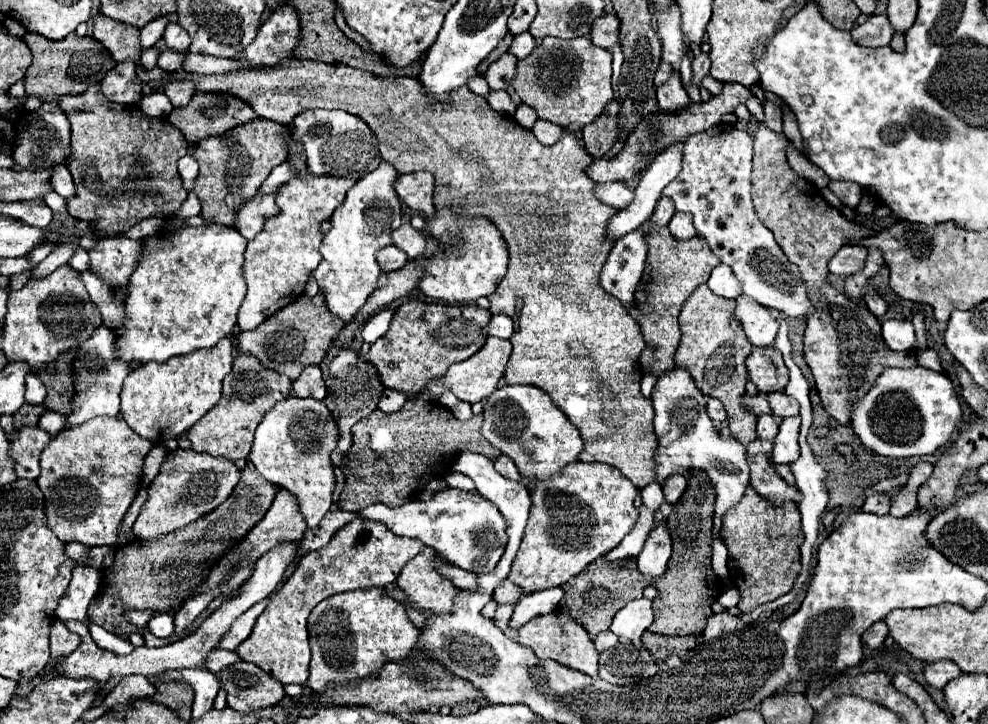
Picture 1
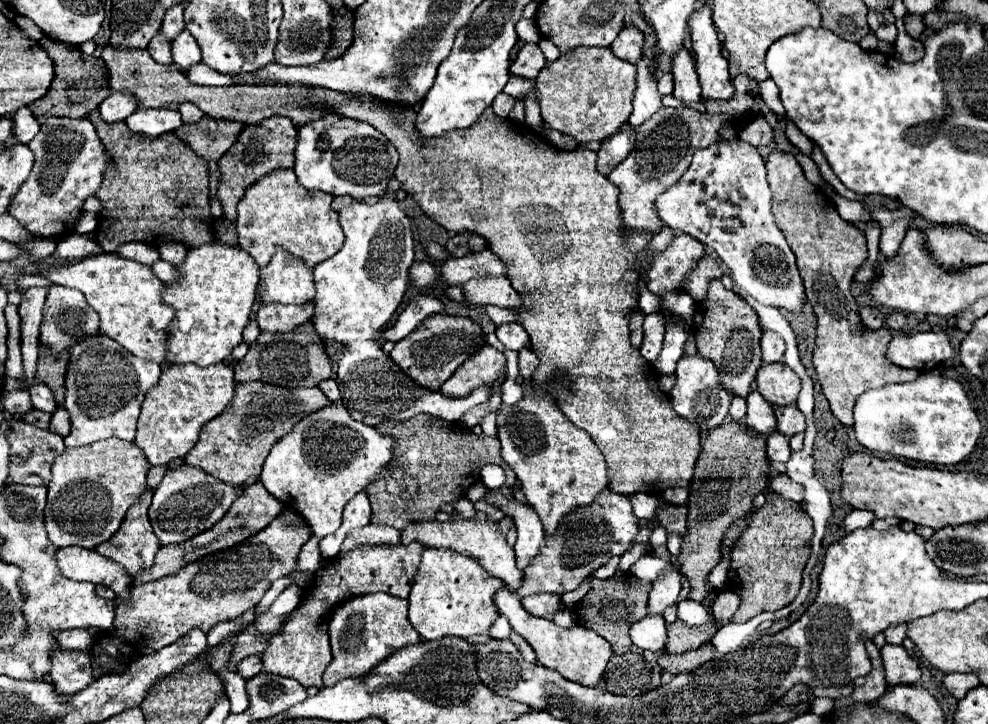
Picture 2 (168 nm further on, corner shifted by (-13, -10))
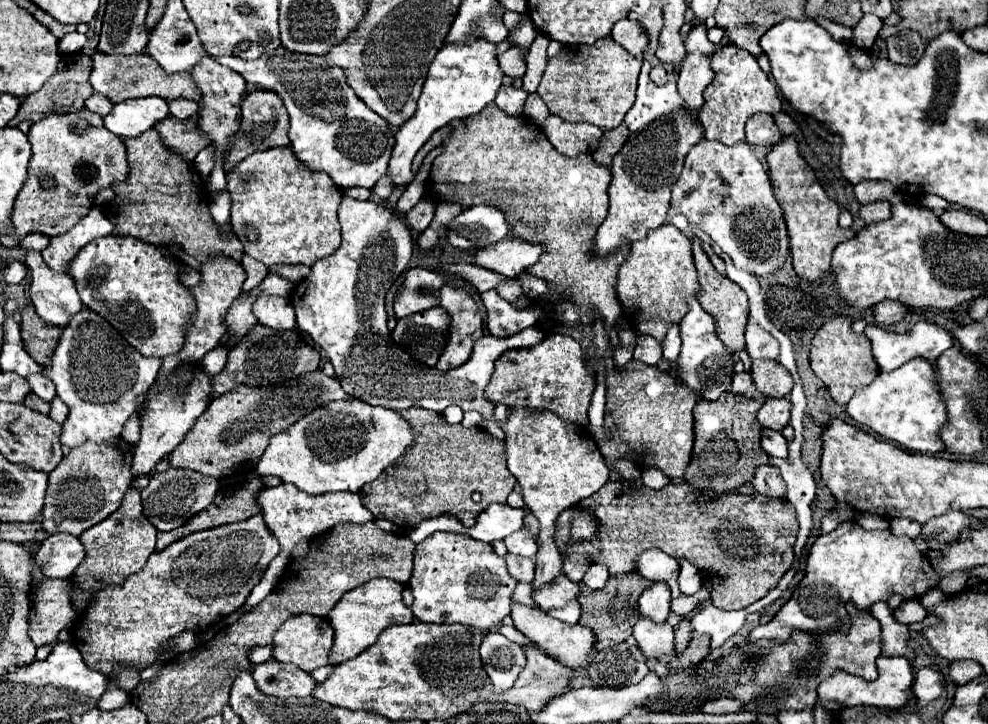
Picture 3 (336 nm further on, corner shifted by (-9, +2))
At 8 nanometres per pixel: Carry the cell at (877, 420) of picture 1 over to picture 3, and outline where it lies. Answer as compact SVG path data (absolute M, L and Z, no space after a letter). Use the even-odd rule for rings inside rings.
M910 360L892 372L880 372L872 384L856 390L848 402L848 414L864 428L918 454L936 454L944 448L938 430L946 424L946 404L934 380L934 368L926 360Z

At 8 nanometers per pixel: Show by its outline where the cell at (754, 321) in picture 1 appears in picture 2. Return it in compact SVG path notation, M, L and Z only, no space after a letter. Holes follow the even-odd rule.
M764 330L762 332L762 362L764 364L772 364L772 362L780 362L786 350L786 344L780 336L776 336L776 332L772 330Z

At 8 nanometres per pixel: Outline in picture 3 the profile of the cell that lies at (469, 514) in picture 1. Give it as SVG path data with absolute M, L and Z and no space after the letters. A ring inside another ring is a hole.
M508 554L506 564L508 564L510 576L516 578L518 582L532 582L534 580L534 560L532 558Z

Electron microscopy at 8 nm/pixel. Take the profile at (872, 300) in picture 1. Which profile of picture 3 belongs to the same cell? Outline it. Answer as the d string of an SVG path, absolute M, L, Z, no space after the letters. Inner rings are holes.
M884 300L884 302L876 304L876 308L874 308L874 320L876 320L880 326L892 326L892 324L900 322L906 312L908 312L908 310L904 310L898 302Z

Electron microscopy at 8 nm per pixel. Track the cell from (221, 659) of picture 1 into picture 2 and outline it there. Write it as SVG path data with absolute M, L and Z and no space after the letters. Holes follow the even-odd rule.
M246 656L242 662L238 662L236 672L240 676L244 676L246 680L256 676L256 674L260 674L262 672L262 660L260 660L260 656Z

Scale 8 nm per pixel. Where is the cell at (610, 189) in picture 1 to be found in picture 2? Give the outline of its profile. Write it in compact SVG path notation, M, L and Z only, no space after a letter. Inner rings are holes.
M736 138L736 140L718 140L708 148L694 152L694 160L686 174L680 178L680 184L668 188L668 192L656 198L656 214L660 220L672 230L684 232L700 240L702 244L716 250L720 260L734 274L734 282L742 286L752 298L756 298L764 306L782 308L788 312L800 312L806 300L804 282L800 280L794 252L786 244L782 230L774 224L774 216L770 212L770 188L766 182L766 166L758 150Z

